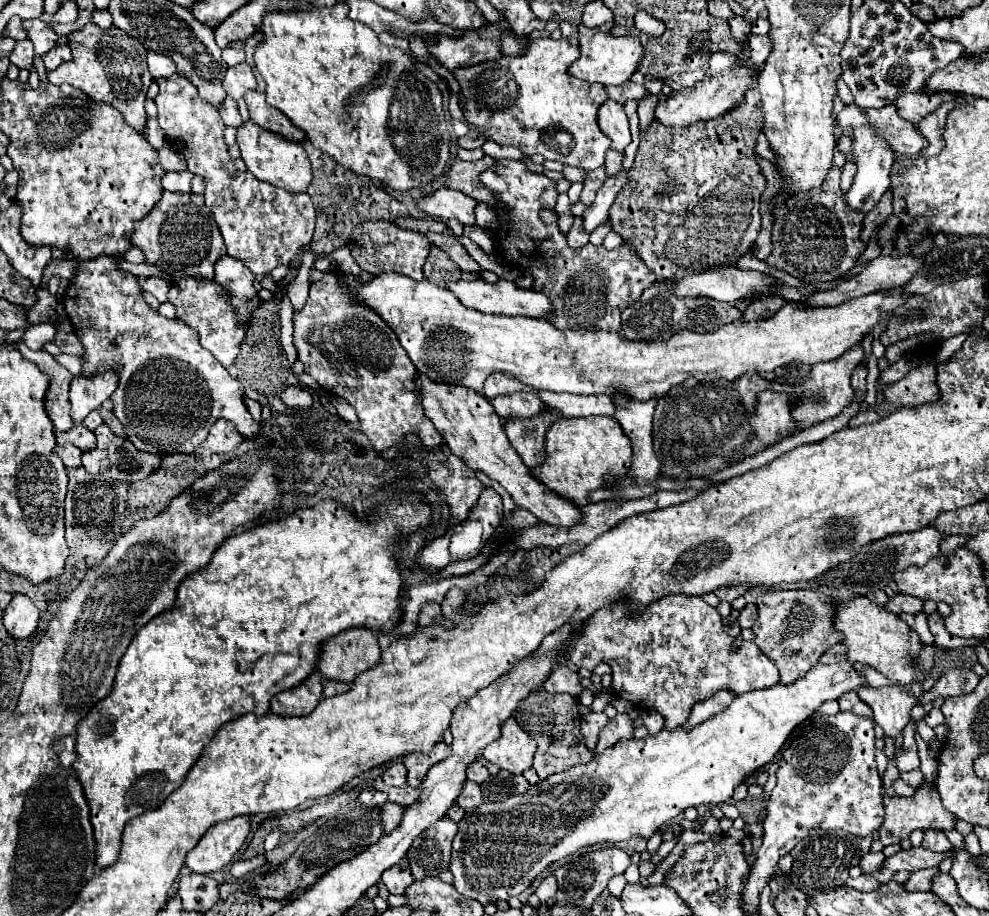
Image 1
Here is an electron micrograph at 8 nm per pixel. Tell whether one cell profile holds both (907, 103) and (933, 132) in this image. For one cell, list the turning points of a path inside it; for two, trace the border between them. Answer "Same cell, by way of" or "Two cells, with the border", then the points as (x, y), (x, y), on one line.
Two cells, with the border (916, 125), (918, 123), (921, 123), (929, 114), (936, 112), (939, 106), (942, 106), (945, 102), (948, 101), (955, 101), (959, 96)

